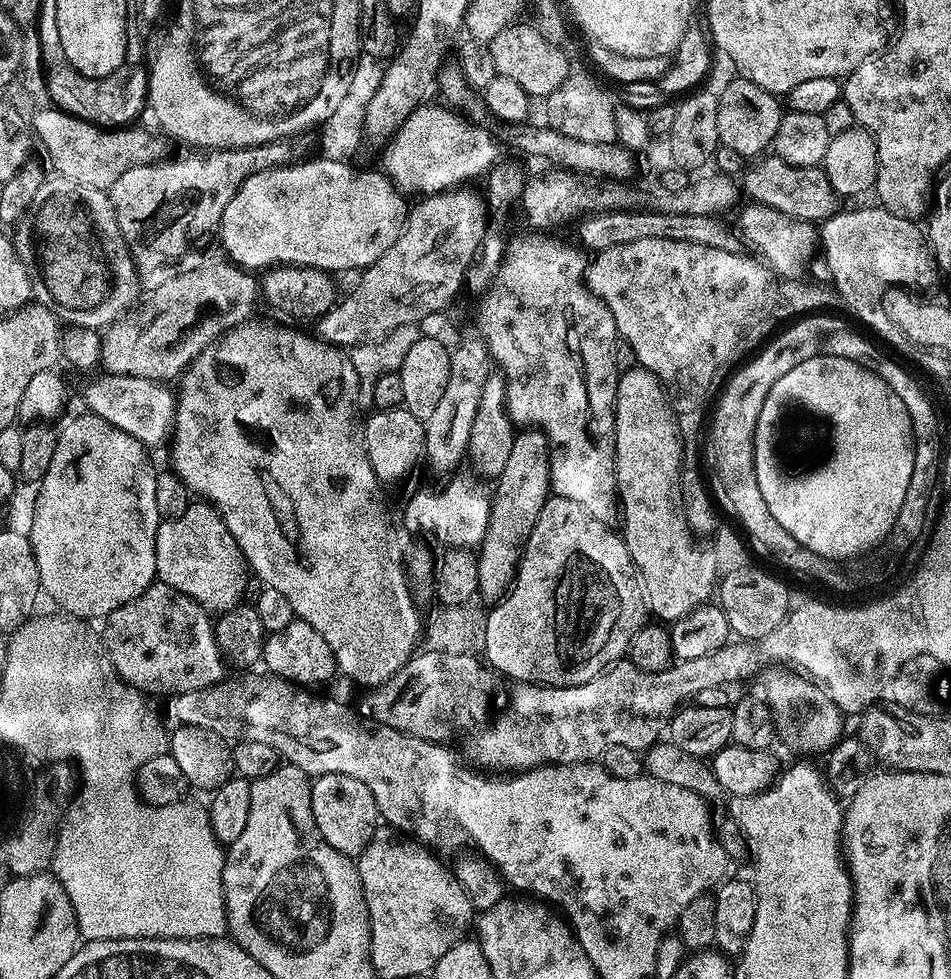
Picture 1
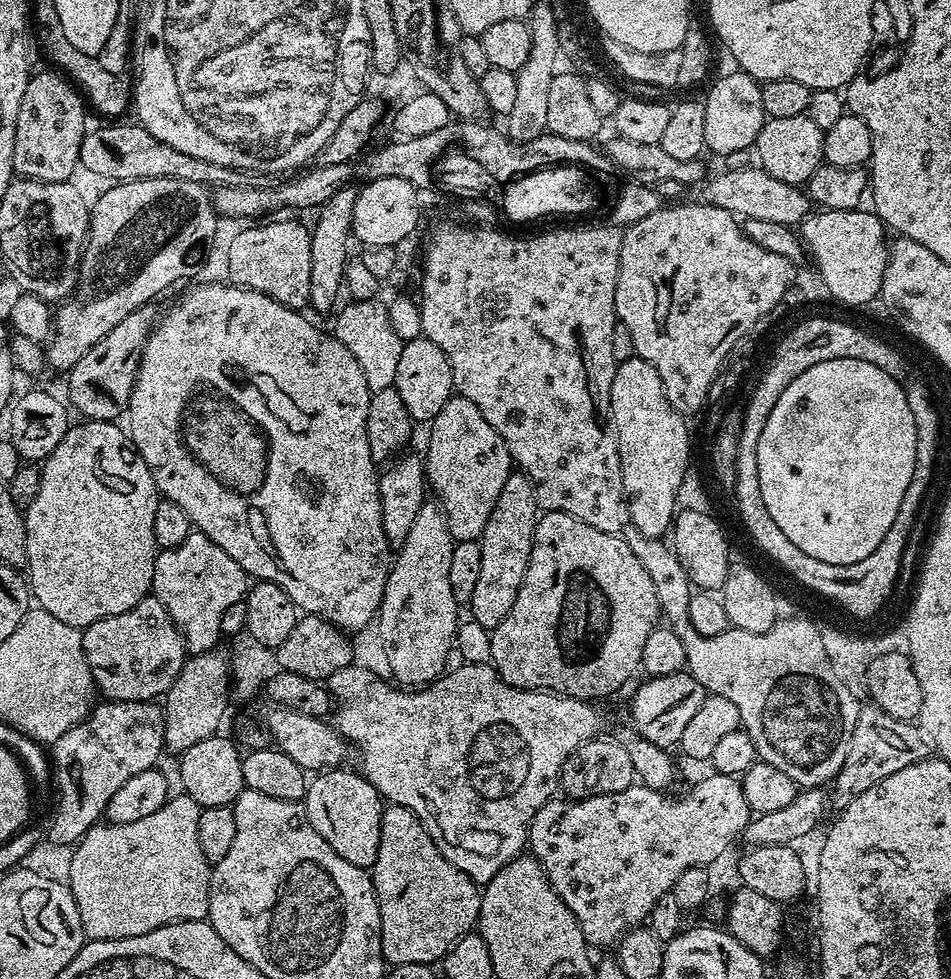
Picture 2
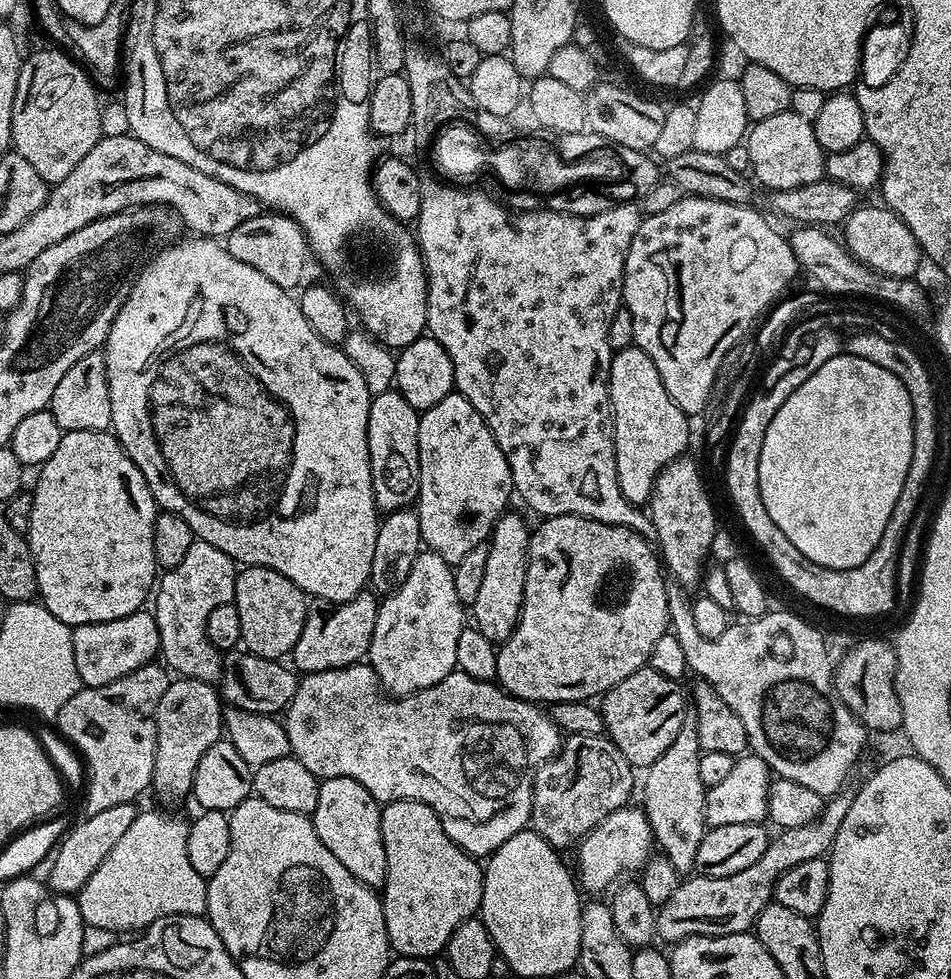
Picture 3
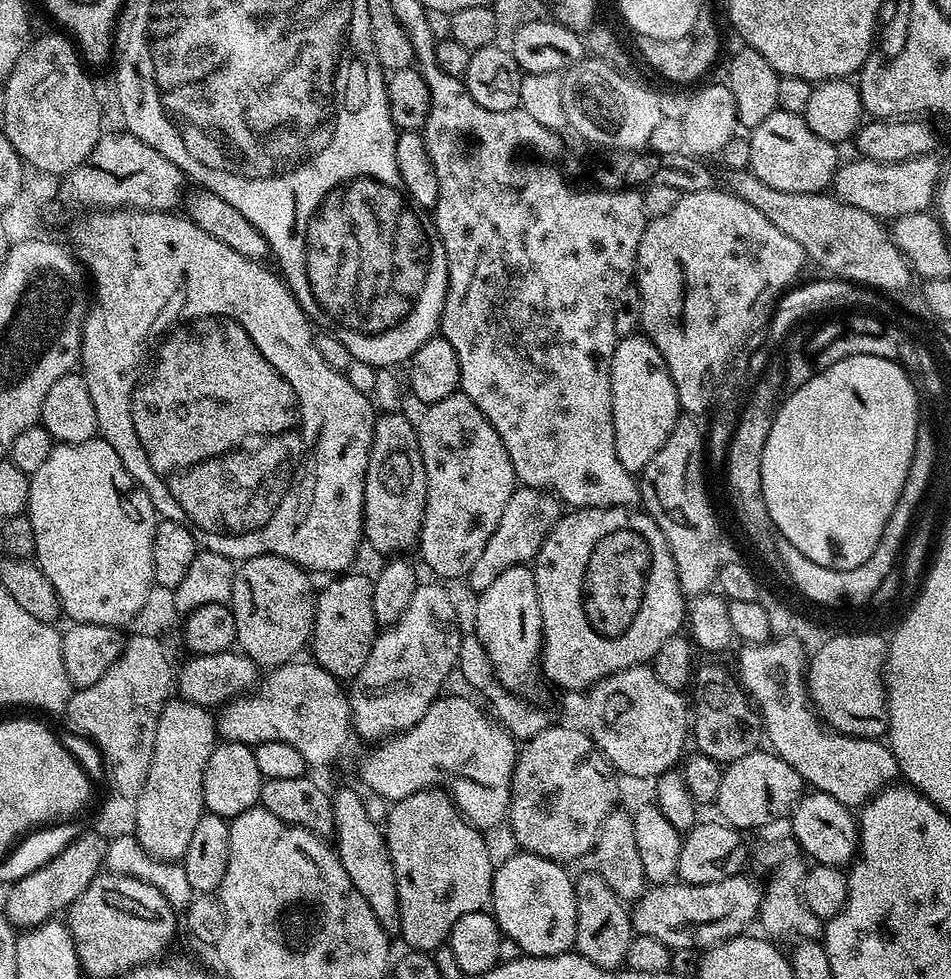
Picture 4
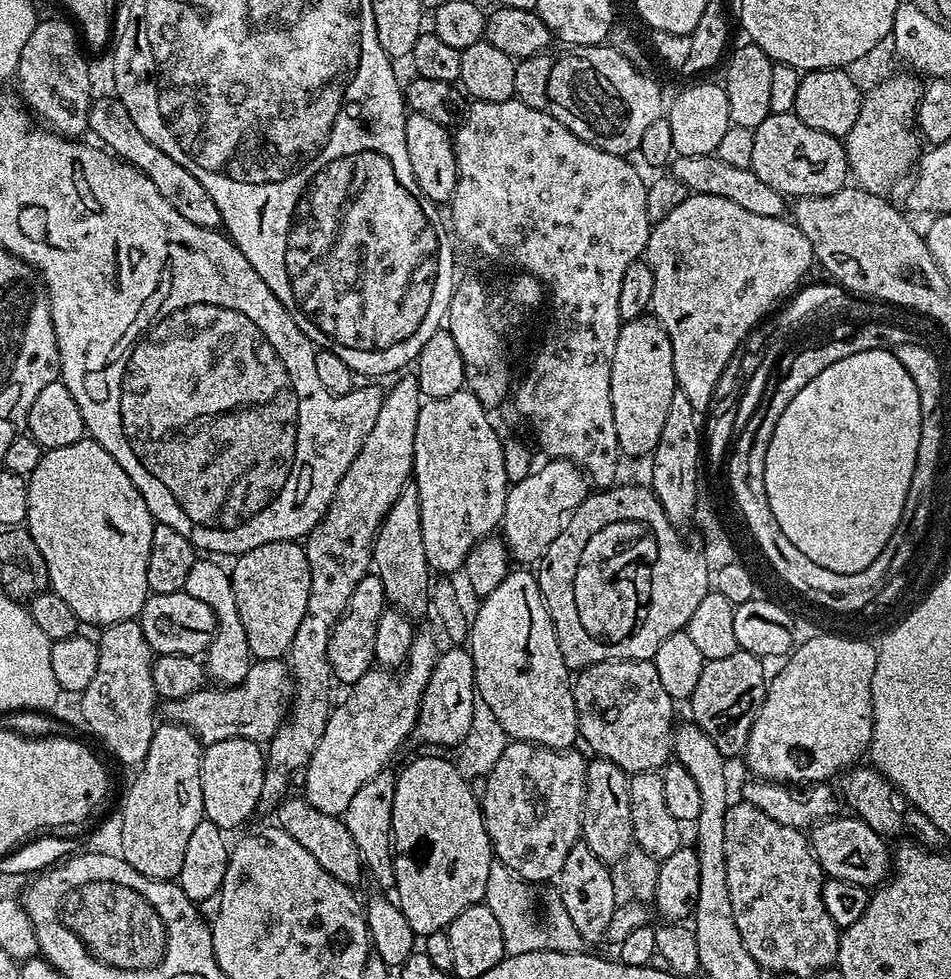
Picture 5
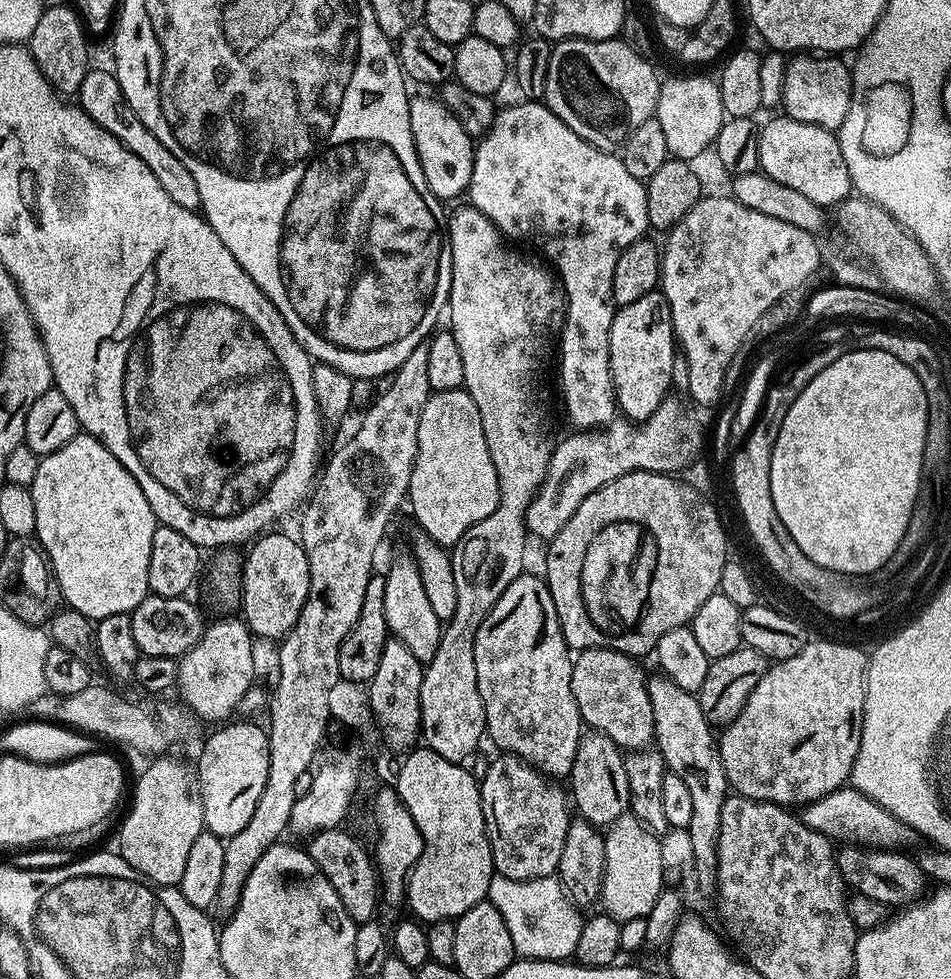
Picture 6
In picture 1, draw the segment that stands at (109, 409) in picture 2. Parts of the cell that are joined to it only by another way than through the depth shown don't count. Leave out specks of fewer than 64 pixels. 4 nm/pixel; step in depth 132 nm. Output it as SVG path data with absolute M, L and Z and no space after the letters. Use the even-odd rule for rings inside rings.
M205 262L186 274L178 274L178 278L170 278L170 282L162 282L162 286L153 288L147 293L148 301L144 305L141 303L116 323L109 324L103 329L99 367L113 376L133 376L146 380L172 382L196 359L198 354L219 341L229 329L249 319L253 315L252 307L256 304L256 296L258 300L257 277L252 277L255 275L251 271L231 262L223 263Z

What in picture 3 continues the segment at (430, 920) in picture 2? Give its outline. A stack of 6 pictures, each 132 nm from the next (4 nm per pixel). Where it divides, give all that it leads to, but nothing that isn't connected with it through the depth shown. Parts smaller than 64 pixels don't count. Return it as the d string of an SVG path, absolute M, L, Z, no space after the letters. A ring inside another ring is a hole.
M395 800L380 810L382 846L386 846L386 882L382 889L386 934L391 951L397 956L435 958L447 949L450 938L462 922L480 911L484 870L481 861L455 844L446 834L438 814L430 806L413 800Z

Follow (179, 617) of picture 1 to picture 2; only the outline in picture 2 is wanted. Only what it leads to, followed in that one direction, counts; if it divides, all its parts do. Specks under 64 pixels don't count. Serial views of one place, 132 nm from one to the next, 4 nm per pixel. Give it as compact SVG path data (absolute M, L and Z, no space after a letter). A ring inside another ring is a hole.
M149 594L130 610L122 614L114 614L94 622L89 628L83 629L84 653L92 671L92 680L101 697L110 700L152 700L166 694L170 686L178 678L184 668L186 649L184 637L176 628L166 606L155 594Z

